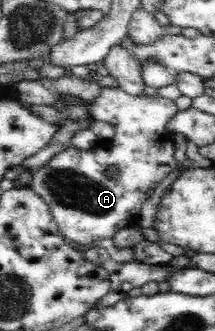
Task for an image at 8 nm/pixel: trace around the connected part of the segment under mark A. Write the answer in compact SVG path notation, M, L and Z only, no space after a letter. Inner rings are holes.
M102 87L100 92L90 102L91 116L96 120L110 123L115 128L115 137L110 141L101 141L94 150L78 151L73 146L62 149L44 166L34 170L28 183L30 190L48 205L60 236L80 249L92 247L96 241L110 238L123 228L139 225L142 201L146 199L148 191L158 185L168 173L175 171L179 165L168 149L172 136L166 132L166 125L177 113L177 107L171 99L158 96L130 96L118 87ZM112 165L118 167L118 173L114 177L108 175L108 167Z

